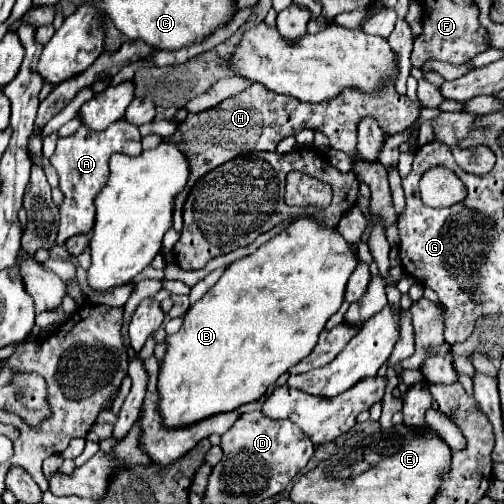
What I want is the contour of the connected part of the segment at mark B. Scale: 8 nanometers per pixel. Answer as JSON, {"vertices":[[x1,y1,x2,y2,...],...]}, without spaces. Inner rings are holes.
{"vertices":[[300,216,254,254,230,264,216,286,186,312,180,332,168,338,168,350,158,374,164,424,188,426,262,398,266,388,274,384,280,374,296,366,316,346,324,324,342,306,348,278,358,262,354,246,344,240,336,228,316,218]]}

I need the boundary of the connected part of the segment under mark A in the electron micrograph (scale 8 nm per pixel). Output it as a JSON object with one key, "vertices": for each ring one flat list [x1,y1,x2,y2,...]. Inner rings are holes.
{"vertices":[[118,120,102,132,88,130,88,126,80,126,76,134,68,138,60,138,56,144,56,152,50,158,50,164,56,168,60,176,60,190,64,192,64,202,60,206,60,228,56,244,64,246,70,236,88,234,94,228,94,198,106,186,110,168,108,160,114,152,122,152,128,156,138,156,142,152,142,134,138,126,132,126,126,120]]}

